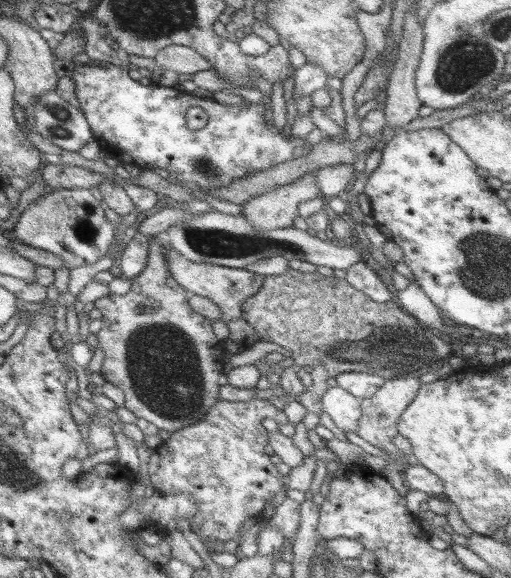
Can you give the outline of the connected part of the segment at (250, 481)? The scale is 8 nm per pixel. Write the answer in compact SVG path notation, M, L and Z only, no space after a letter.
M251 398L247 401L217 400L202 420L193 425L174 430L169 439L163 441L156 447L155 455L149 457L148 473L152 487L164 493L188 493L195 500L195 517L191 517L192 531L204 542L212 539L212 543L225 543L236 541L240 543L244 535L243 523L251 517L260 518L261 512L267 503L271 503L281 489L286 491L298 489L309 491L311 480L315 473L315 461L305 461L301 464L301 471L291 470L288 475L282 475L271 462L265 452L269 443L268 431L264 428L262 421L265 418L274 419L280 427L280 432L290 437L295 433L295 424L292 424L283 410L278 410L271 402L263 398Z

